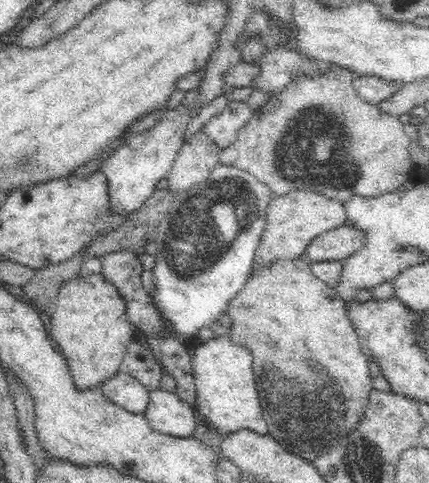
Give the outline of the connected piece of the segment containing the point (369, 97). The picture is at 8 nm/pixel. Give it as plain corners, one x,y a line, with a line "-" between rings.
376,74
355,75
353,84
357,94
360,94
365,102
373,104
379,104
391,98
403,86
401,82
387,80

